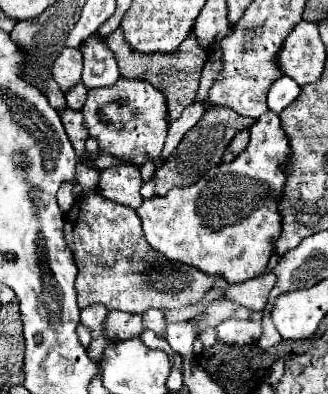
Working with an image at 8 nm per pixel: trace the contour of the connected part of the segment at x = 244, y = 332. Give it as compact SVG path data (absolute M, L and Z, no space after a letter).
M226 319L216 325L216 337L228 345L252 345L262 335L262 321L258 319Z

